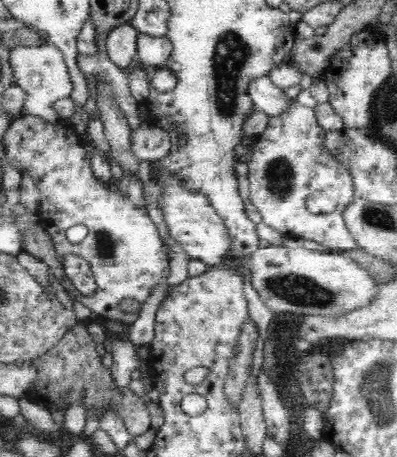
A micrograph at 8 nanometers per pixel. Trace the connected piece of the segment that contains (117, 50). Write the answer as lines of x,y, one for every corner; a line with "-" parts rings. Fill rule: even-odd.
127,22
114,27
106,35
106,48
109,59
121,70
128,71
129,65
135,59
135,53
138,53
136,48
138,34
137,30

